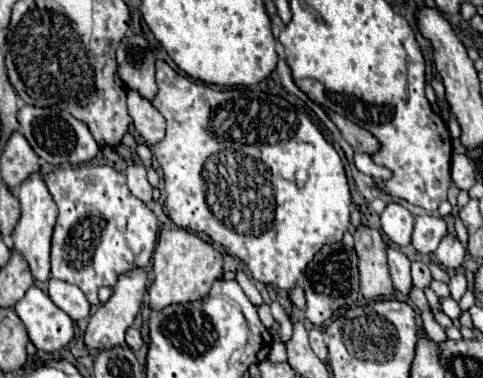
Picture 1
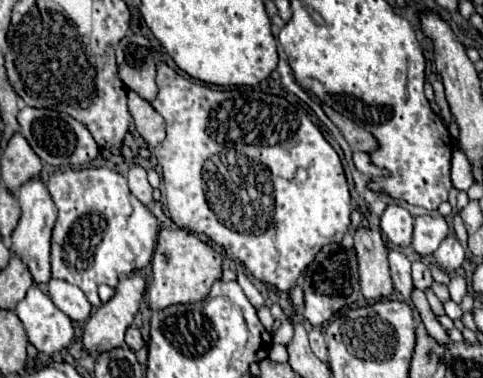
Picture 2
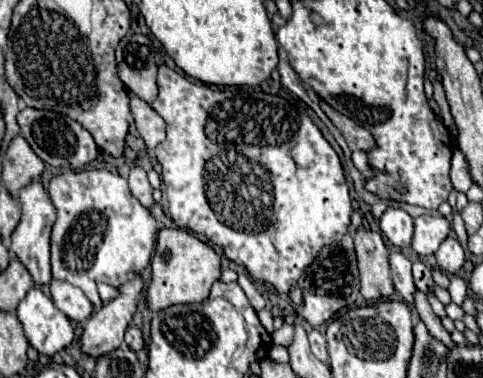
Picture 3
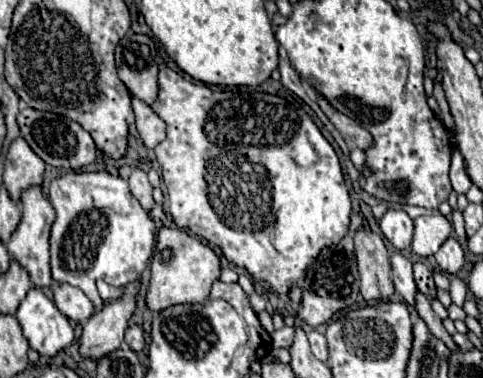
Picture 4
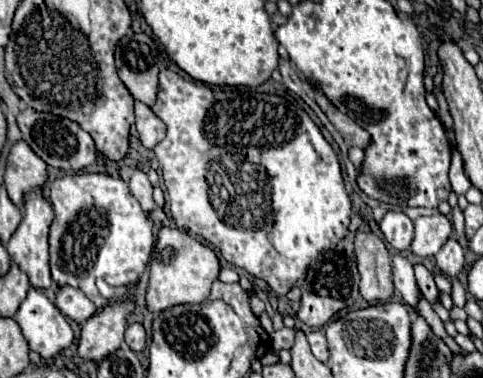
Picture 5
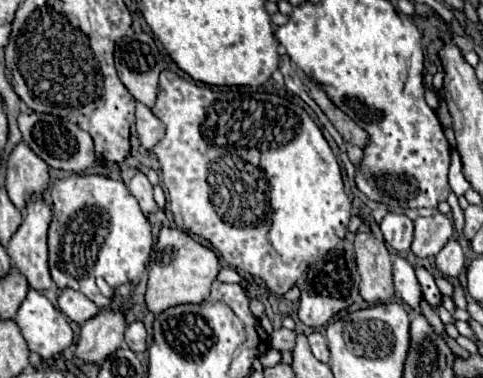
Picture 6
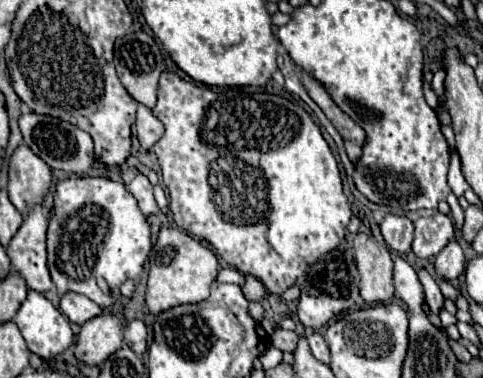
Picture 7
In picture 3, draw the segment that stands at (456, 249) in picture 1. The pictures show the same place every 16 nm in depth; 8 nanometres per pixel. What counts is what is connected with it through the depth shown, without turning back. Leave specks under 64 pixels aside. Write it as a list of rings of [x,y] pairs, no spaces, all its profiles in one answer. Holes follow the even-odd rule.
[[[448,236],[448,240],[444,240],[444,244],[434,254],[434,258],[438,262],[438,268],[452,276],[452,274],[458,274],[458,270],[464,264],[464,250],[454,236]]]

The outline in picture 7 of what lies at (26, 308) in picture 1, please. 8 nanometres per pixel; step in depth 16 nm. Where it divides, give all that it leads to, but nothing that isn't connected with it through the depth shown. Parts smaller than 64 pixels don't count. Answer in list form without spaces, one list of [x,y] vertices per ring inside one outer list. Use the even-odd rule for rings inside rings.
[[[30,290],[12,322],[20,328],[30,352],[42,360],[62,354],[72,344],[68,318],[38,292]]]

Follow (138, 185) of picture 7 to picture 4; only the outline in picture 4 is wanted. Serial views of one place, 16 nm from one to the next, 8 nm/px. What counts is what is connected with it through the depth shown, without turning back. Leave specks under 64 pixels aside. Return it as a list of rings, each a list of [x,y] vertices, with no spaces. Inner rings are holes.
[[[134,168],[134,172],[132,172],[128,184],[130,184],[130,192],[132,192],[132,196],[142,204],[144,210],[152,210],[152,208],[156,206],[156,202],[152,200],[152,186],[150,186],[148,176],[146,176],[144,170]]]

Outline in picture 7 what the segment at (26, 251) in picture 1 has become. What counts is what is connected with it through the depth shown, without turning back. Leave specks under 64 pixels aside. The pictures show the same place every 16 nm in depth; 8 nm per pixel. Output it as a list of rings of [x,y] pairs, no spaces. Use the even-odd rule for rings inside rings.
[[[44,206],[32,208],[24,218],[24,224],[12,238],[6,248],[6,254],[12,262],[12,270],[24,278],[28,290],[48,292],[52,280],[46,268],[46,228],[48,228],[48,210]]]

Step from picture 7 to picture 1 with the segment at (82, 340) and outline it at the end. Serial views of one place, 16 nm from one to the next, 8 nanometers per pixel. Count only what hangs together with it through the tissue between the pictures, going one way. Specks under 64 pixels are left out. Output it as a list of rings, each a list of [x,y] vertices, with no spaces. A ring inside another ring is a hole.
[[[134,268],[132,272],[120,276],[118,284],[112,288],[114,294],[110,296],[110,300],[106,304],[102,304],[88,320],[88,326],[86,326],[86,332],[84,332],[84,344],[86,348],[96,354],[96,352],[102,352],[102,350],[110,350],[114,346],[120,346],[124,342],[124,332],[132,326],[138,310],[140,310],[140,304],[142,304],[142,298],[148,290],[148,274],[144,268]]]

